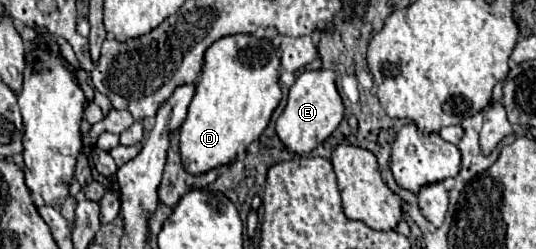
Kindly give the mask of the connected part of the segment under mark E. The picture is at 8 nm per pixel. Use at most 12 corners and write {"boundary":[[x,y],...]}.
{"boundary":[[335,71],[301,73],[277,119],[283,145],[307,155],[341,123]]}

